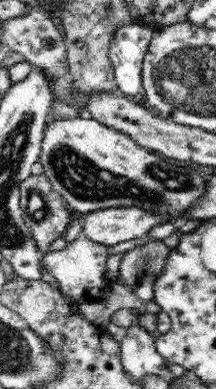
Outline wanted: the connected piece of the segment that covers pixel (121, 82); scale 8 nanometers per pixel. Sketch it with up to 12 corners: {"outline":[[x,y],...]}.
{"outline":[[138,19],[108,42],[121,94],[142,91],[152,31]]}

